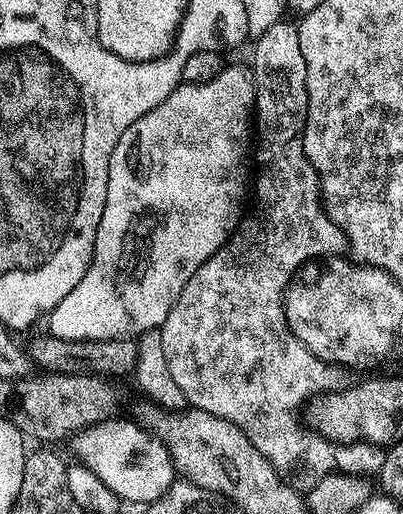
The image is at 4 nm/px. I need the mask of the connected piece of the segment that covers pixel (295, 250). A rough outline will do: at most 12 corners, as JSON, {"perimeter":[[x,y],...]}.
{"perimeter":[[294,21],[254,42],[253,201],[158,330],[194,409],[306,492],[384,447],[299,419],[346,390],[285,320],[349,245],[305,156]]}

